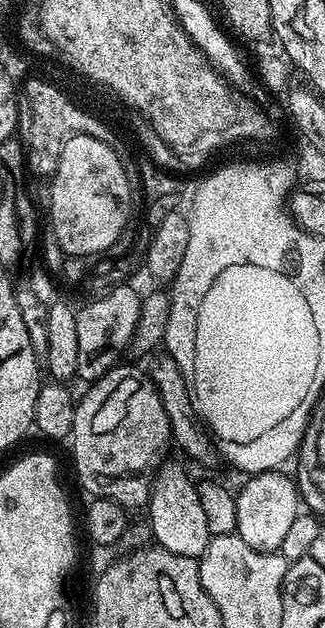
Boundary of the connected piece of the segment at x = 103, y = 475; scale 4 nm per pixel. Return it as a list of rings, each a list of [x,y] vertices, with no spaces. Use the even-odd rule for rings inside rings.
[[[120,364],[86,389],[87,395],[78,399],[69,435],[71,454],[75,457],[75,474],[80,484],[88,490],[88,495],[108,498],[128,508],[146,507],[150,500],[151,483],[168,457],[167,446],[172,445],[169,416],[157,388],[144,371],[142,374],[135,366]]]

